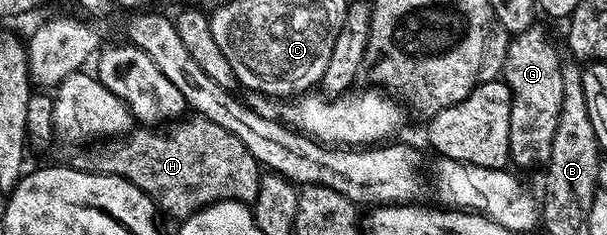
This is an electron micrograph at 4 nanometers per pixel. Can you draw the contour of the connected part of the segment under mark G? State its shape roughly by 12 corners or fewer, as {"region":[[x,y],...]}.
{"region":[[547,31],[503,59],[510,162],[542,168],[561,117],[563,66]]}

